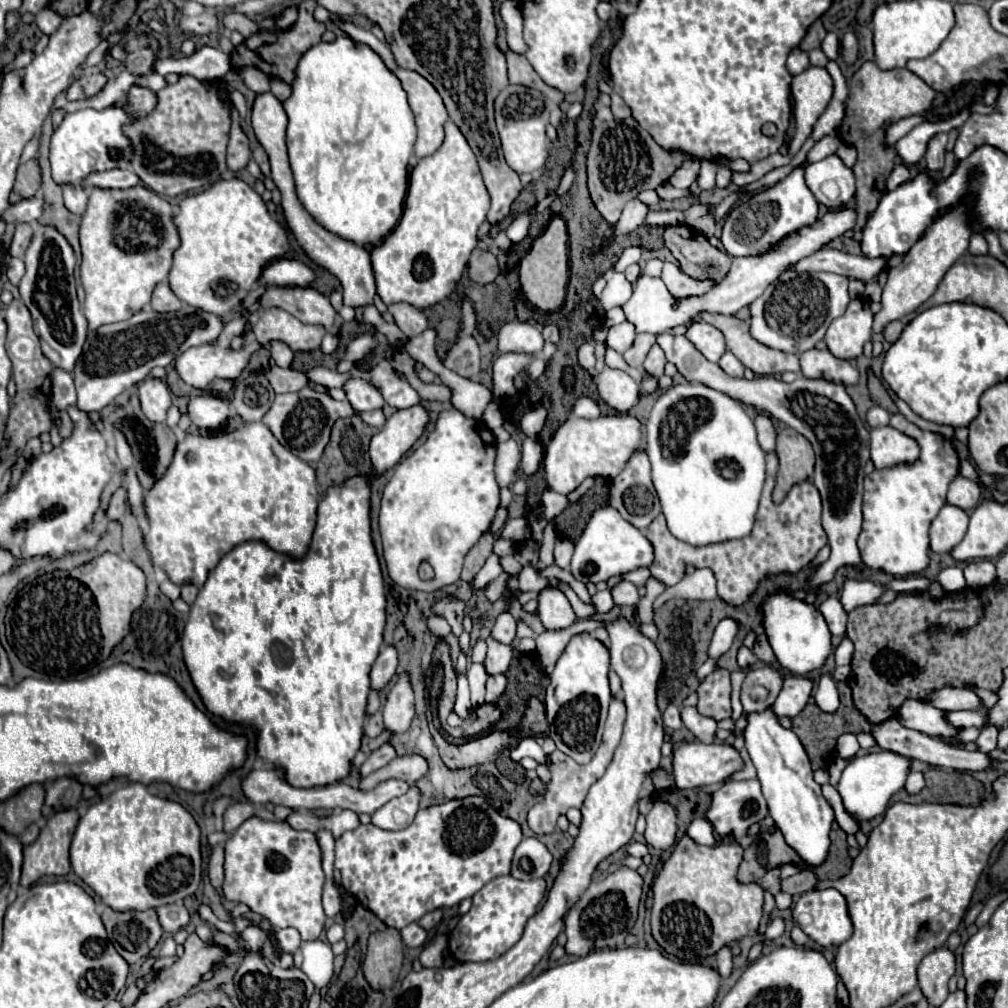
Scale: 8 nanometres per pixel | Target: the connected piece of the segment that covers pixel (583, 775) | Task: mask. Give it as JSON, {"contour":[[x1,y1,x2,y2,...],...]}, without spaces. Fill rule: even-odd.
{"contour":[[612,700,610,704,610,714,608,714,608,720,606,720,606,730,604,730,604,740,598,748,598,752,594,754,594,758,588,762,588,764,578,764,574,762,572,758,568,758,564,752,560,750,554,750,546,764,552,772,552,780,546,784,546,792,544,792,544,798,542,802,534,804,528,812,528,826,536,832,536,834,552,834,556,830,556,820,568,812,568,808,580,808,584,804,584,798,588,796,588,790,590,786,604,774,604,770,608,768,610,760,612,760,612,754,616,750,616,746,620,744,620,738,622,738,622,728,624,728,624,718,626,718,626,706,622,700]]}

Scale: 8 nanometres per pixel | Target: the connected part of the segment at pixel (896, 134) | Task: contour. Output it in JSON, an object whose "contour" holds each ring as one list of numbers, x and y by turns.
{"contour":[[918,115,908,116,908,118,902,118,902,120,894,122,894,124,888,126,888,130,886,130,886,142,894,146,896,140,900,140,904,134,908,134,908,130,912,130,914,126,918,126,918,124,922,124,922,122,925,121,926,117,924,115]]}

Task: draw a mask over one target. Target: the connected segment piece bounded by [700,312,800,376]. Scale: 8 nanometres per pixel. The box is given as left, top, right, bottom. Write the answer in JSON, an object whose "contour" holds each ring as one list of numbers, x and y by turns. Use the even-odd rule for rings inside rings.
{"contour":[[700,314,700,318,712,326,716,326,724,338,728,350,756,376,774,376,782,372,800,372,800,362,796,354,786,354,774,348,766,348,758,344,744,320,736,316,720,316,720,314]]}

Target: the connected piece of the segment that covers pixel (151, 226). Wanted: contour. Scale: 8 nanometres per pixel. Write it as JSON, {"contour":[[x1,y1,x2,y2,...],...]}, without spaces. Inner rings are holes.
{"contour":[[138,184,128,190,94,188,90,192,88,210,82,216,80,224,80,246,82,246,80,280,86,292,84,316,88,318,90,330,96,330,104,324,128,320,132,318,132,314,144,310,150,304,154,286,168,278,174,250,180,246,180,236,174,224,174,212,170,202,166,202,146,186]]}

